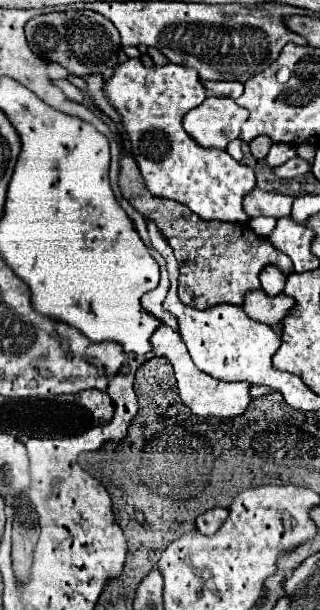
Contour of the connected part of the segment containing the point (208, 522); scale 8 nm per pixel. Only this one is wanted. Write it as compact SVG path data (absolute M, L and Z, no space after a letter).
M212 508L208 512L204 512L202 516L198 516L198 530L202 534L214 534L218 532L218 528L224 524L224 520L228 518L228 510L226 508Z

